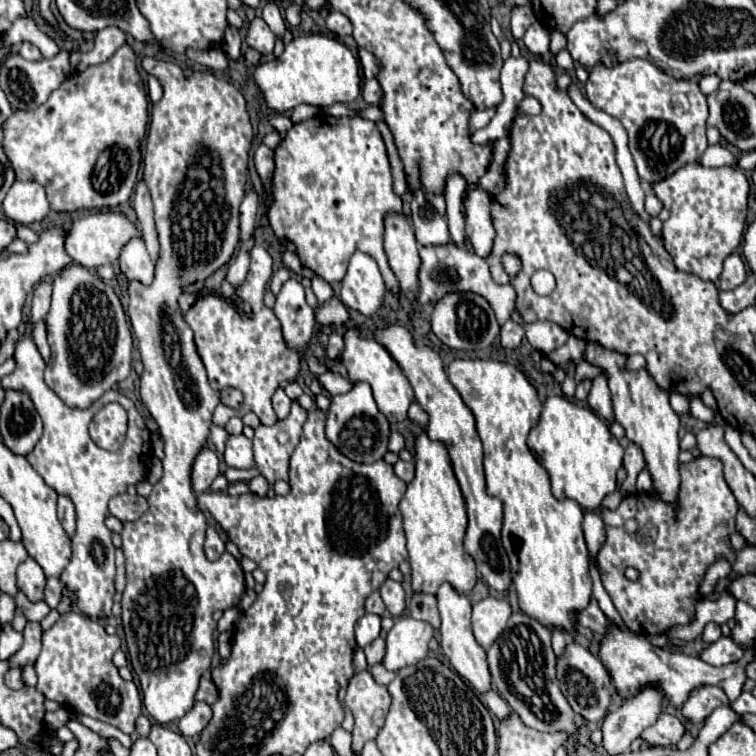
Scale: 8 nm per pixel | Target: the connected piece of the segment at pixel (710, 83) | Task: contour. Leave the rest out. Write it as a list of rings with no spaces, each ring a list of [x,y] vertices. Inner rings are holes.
[[[705,75],[701,81],[699,81],[699,89],[705,93],[705,95],[709,95],[709,93],[713,93],[715,91],[715,87],[719,87],[719,77],[715,77],[715,75]]]

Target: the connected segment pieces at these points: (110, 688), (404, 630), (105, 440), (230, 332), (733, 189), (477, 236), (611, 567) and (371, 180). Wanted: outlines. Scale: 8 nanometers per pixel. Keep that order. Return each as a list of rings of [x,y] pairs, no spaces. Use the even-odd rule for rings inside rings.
[[[63,613],[59,617],[59,621],[49,631],[43,631],[43,649],[41,649],[41,655],[35,663],[35,671],[39,677],[37,689],[47,699],[59,701],[61,705],[69,705],[77,713],[83,713],[83,715],[95,717],[103,723],[109,723],[127,735],[135,733],[135,721],[141,715],[141,697],[139,697],[135,683],[123,681],[117,673],[117,667],[111,663],[111,657],[119,649],[119,645],[121,645],[119,637],[107,635],[105,629],[101,627],[101,623],[91,621],[81,613]]]
[[[401,615],[393,629],[387,633],[387,653],[383,665],[387,671],[399,671],[407,665],[415,665],[425,659],[429,649],[427,643],[435,635],[429,623]]]
[[[118,403],[103,405],[89,425],[91,439],[107,451],[117,451],[123,444],[128,428],[128,417]]]
[[[255,245],[251,251],[251,269],[237,291],[243,301],[247,301],[253,309],[253,317],[241,315],[231,299],[219,297],[219,295],[198,296],[193,307],[191,307],[183,317],[187,325],[195,333],[195,345],[197,351],[205,363],[209,385],[213,389],[237,389],[243,393],[245,401],[241,403],[239,409],[227,407],[225,403],[219,403],[215,413],[213,413],[213,423],[215,425],[225,425],[233,415],[243,417],[247,411],[257,413],[263,425],[273,425],[277,421],[277,415],[271,407],[271,397],[277,391],[277,387],[283,381],[293,383],[299,375],[299,363],[301,355],[291,351],[281,335],[281,323],[275,317],[275,313],[265,307],[263,303],[263,293],[265,285],[271,277],[271,255],[265,247]]]
[[[699,161],[687,163],[657,183],[651,185],[657,199],[669,211],[663,229],[663,243],[677,269],[693,273],[703,281],[717,281],[723,269],[723,259],[741,243],[749,181],[739,167],[703,167]]]
[[[479,185],[467,191],[467,195],[463,197],[463,215],[467,239],[471,241],[475,253],[479,257],[487,257],[487,251],[491,251],[491,243],[495,237],[495,229],[491,227],[487,191],[483,191]]]
[[[699,457],[689,463],[679,465],[681,471],[681,489],[679,501],[675,505],[659,501],[657,495],[651,493],[635,493],[627,495],[617,511],[601,509],[601,517],[607,531],[607,543],[597,555],[597,563],[601,563],[603,587],[607,589],[615,609],[623,617],[629,631],[639,635],[657,635],[665,633],[673,625],[687,625],[695,613],[695,595],[699,581],[709,563],[717,557],[725,557],[735,561],[735,551],[729,543],[729,533],[735,531],[737,503],[727,487],[723,475],[723,463],[715,457]],[[627,567],[639,571],[637,581],[629,581],[623,573]]]
[[[317,115],[303,123],[295,123],[287,131],[285,139],[277,145],[273,159],[275,159],[275,171],[271,187],[275,201],[269,207],[269,223],[273,233],[283,233],[283,237],[287,237],[295,245],[295,253],[301,265],[315,271],[315,275],[323,277],[327,283],[333,285],[343,279],[349,257],[355,251],[363,251],[377,261],[387,291],[395,299],[405,299],[405,293],[399,287],[399,281],[387,263],[381,241],[383,217],[389,211],[399,211],[401,197],[397,197],[397,193],[393,191],[391,165],[377,125],[373,121],[357,117]]]

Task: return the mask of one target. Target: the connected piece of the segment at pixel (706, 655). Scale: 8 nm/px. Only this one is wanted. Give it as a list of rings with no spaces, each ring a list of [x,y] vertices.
[[[731,635],[721,637],[715,643],[707,645],[705,651],[701,653],[701,659],[709,665],[727,665],[731,661],[739,661],[745,655],[745,647],[741,647]]]

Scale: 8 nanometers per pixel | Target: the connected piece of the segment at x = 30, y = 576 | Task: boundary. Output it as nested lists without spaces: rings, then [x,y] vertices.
[[[31,557],[17,567],[17,587],[21,593],[27,595],[31,603],[45,601],[45,583],[47,577],[43,569]]]

